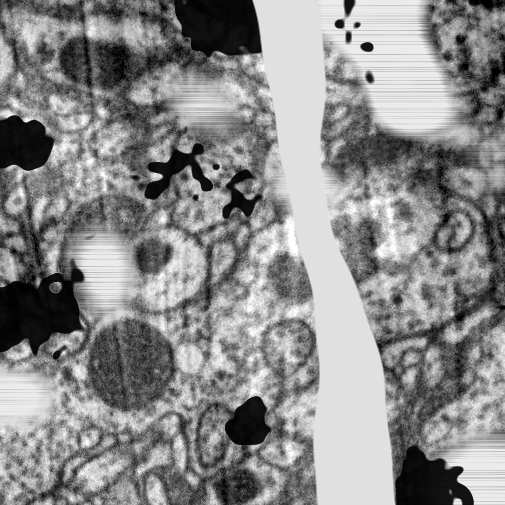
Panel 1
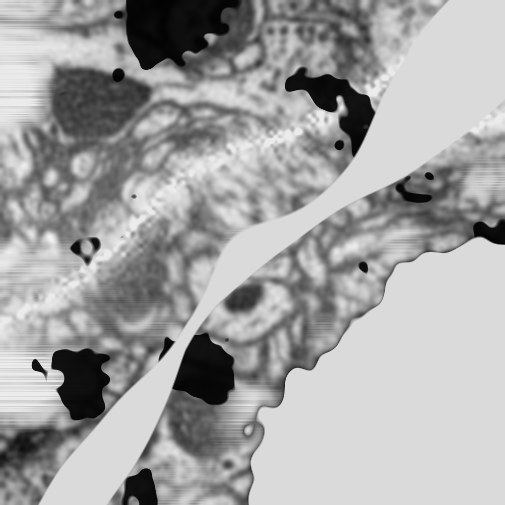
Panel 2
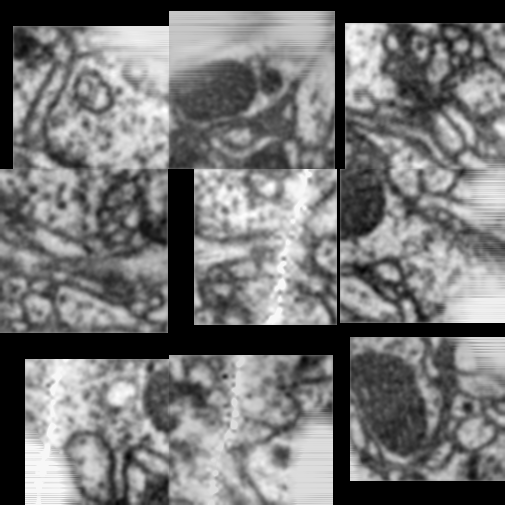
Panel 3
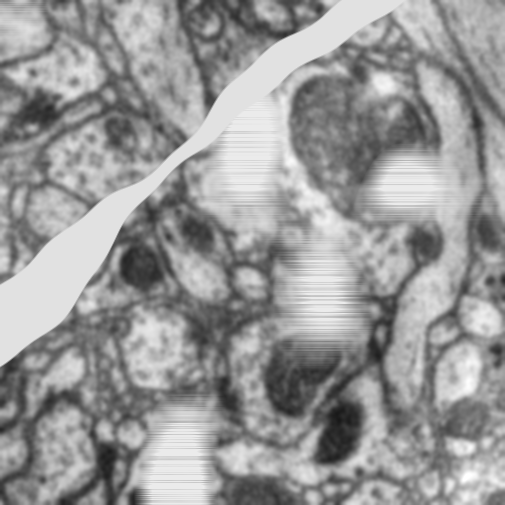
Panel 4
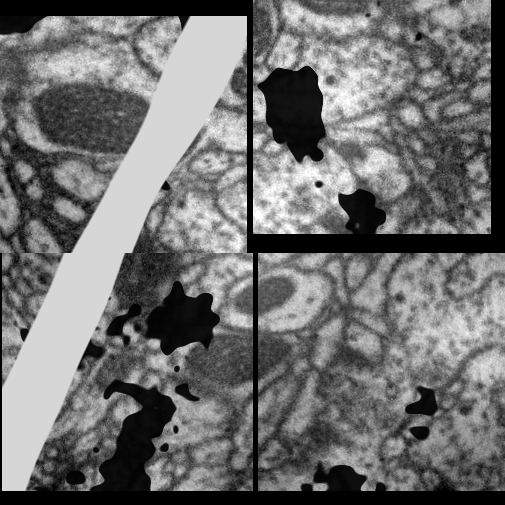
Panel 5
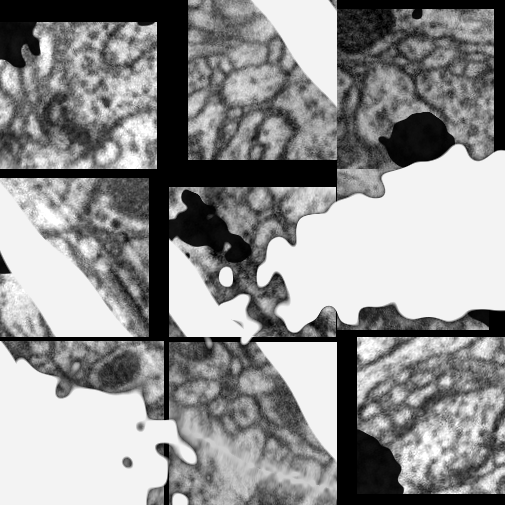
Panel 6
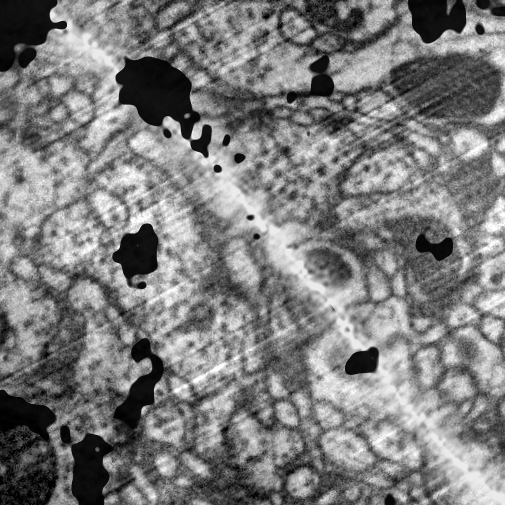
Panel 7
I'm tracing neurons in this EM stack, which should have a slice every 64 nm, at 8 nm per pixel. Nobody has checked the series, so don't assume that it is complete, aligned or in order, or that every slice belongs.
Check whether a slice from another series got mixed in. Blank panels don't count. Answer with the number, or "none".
4

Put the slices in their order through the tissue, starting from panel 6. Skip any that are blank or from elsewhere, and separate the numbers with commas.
6, 5, 7, 2, 3, 1

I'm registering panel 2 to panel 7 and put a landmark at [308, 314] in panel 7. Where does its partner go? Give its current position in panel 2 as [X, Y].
[253, 369]

